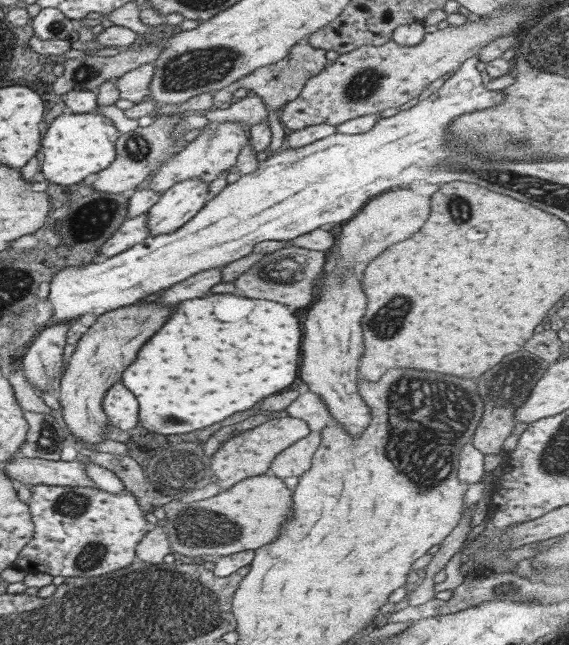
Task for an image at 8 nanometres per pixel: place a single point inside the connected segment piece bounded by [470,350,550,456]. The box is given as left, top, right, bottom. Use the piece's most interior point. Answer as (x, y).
(507, 385)

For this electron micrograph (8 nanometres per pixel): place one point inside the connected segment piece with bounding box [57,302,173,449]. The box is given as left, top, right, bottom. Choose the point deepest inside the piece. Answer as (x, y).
(110, 344)

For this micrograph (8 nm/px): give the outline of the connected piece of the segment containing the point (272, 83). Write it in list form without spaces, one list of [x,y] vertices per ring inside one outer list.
[[[303,40],[295,46],[291,46],[289,52],[287,52],[287,56],[283,56],[281,60],[267,66],[261,66],[261,68],[253,70],[253,72],[250,72],[234,84],[215,91],[212,98],[213,108],[229,105],[232,102],[231,94],[237,88],[250,90],[252,94],[261,98],[261,102],[263,102],[263,106],[265,106],[265,110],[267,111],[268,126],[270,127],[271,134],[269,147],[275,149],[282,147],[284,140],[281,128],[283,126],[281,126],[281,122],[278,120],[277,113],[280,112],[280,108],[285,103],[299,94],[299,91],[308,79],[310,80],[312,77],[315,77],[315,74],[323,69],[325,62],[327,62],[325,51],[321,48],[315,48]]]

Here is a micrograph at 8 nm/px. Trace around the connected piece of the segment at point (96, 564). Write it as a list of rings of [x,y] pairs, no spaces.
[[[30,486],[30,498],[26,506],[33,521],[31,540],[19,551],[13,565],[27,573],[45,573],[64,579],[72,577],[99,577],[115,570],[130,566],[135,560],[135,546],[151,529],[145,521],[145,509],[137,505],[137,500],[126,490],[111,495],[92,487]]]

